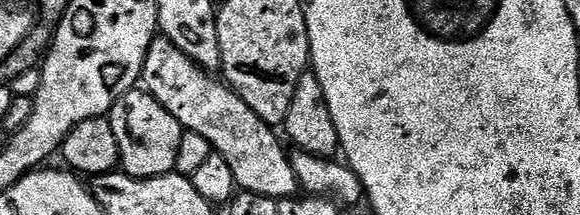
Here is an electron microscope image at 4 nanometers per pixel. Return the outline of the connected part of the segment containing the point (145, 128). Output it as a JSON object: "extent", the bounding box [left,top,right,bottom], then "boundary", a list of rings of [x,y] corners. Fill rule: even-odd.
{"extent":[109,90,185,178],"boundary":[[[145,90],[126,92],[115,103],[109,113],[113,126],[113,138],[117,138],[119,147],[119,164],[128,176],[153,178],[161,174],[175,171],[177,162],[177,146],[181,146],[181,138],[185,129]]]}

